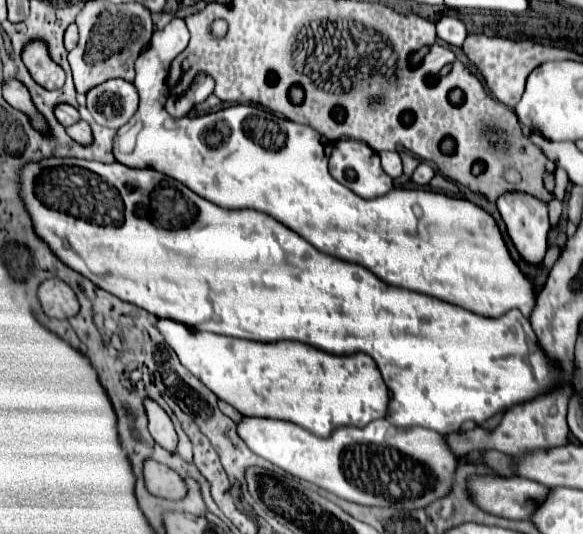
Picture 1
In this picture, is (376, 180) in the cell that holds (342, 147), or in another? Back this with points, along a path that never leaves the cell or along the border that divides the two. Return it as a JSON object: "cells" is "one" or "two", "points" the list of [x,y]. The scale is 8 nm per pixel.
{"cells":"one","points":[[363,169]]}

